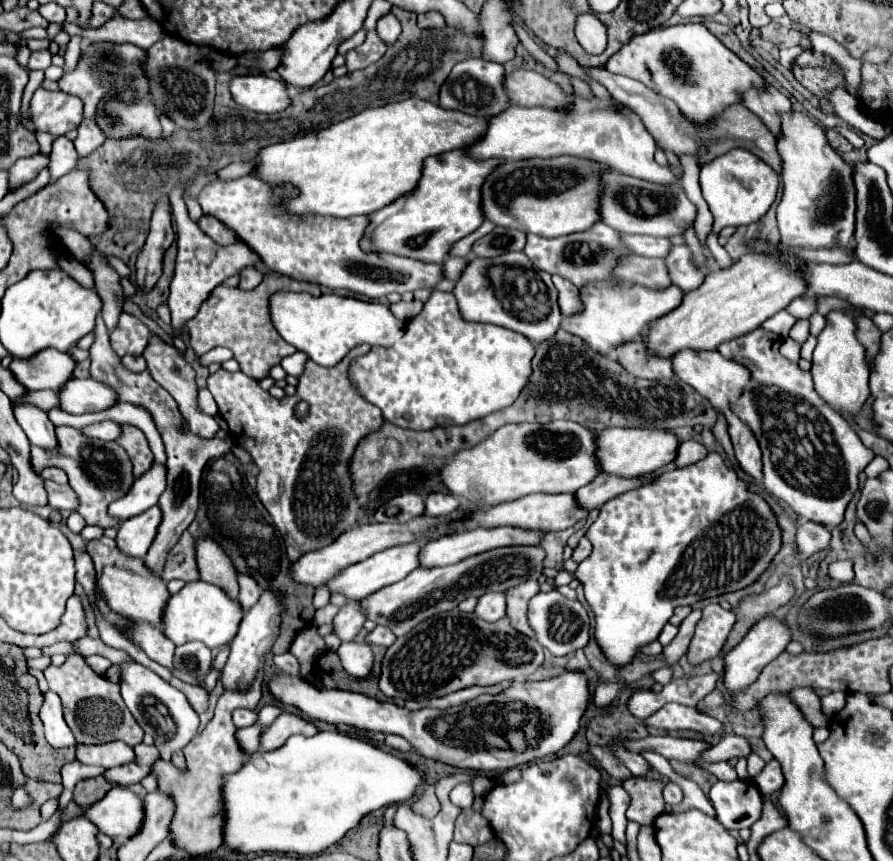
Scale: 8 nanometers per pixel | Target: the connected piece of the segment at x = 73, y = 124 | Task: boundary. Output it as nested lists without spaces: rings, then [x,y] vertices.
[[[41,87],[31,97],[29,113],[37,131],[65,135],[79,127],[83,119],[83,103],[79,97]]]

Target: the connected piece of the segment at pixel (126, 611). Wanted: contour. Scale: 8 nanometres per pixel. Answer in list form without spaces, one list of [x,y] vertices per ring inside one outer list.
[[[101,537],[97,541],[89,541],[87,543],[87,553],[91,555],[93,563],[95,563],[95,575],[97,575],[97,583],[103,591],[103,595],[107,597],[107,603],[113,611],[129,617],[131,621],[137,623],[149,623],[155,627],[161,627],[161,615],[165,609],[165,603],[169,601],[169,591],[165,581],[155,575],[143,559],[139,557],[127,557],[121,555],[117,543],[109,537]]]

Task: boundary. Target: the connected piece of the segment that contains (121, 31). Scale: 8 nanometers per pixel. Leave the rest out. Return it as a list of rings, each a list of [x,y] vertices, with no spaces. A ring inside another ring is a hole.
[[[113,15],[105,27],[97,29],[81,29],[77,23],[63,23],[61,31],[65,31],[69,37],[83,37],[87,43],[133,43],[141,49],[149,49],[153,43],[163,39],[163,27],[153,19],[125,19],[119,15]]]

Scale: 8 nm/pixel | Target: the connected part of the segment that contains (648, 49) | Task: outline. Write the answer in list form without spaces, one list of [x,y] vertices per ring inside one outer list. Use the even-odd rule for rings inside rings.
[[[701,23],[671,25],[635,35],[625,47],[621,47],[621,51],[617,51],[607,61],[605,69],[611,73],[633,77],[655,93],[673,99],[679,109],[685,111],[685,117],[689,117],[693,123],[707,123],[713,115],[721,113],[731,103],[741,103],[737,91],[765,85],[765,79],[753,67],[749,67],[733,51],[729,51]],[[669,51],[681,51],[681,55],[689,59],[689,79],[693,79],[693,83],[677,83],[677,79],[673,79],[673,71],[665,67],[665,55],[669,55]]]

